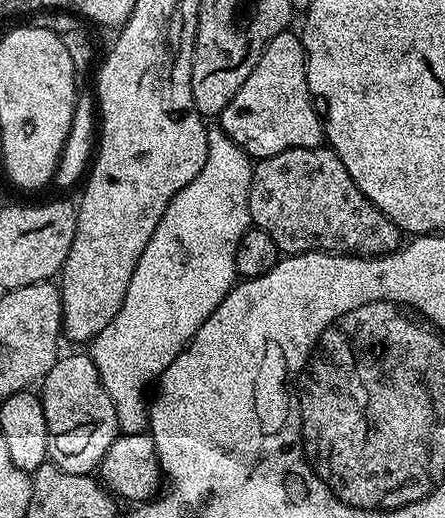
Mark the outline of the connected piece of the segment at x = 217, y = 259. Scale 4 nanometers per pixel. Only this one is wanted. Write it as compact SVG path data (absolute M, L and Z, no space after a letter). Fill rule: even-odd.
M211 127L208 131L208 158L204 158L204 167L200 174L196 174L196 178L192 178L192 182L188 182L188 186L174 195L172 202L168 202L168 210L164 210L156 230L152 230L152 238L148 238L148 246L144 246L144 254L140 254L140 262L136 262L136 270L132 270L132 282L128 282L128 294L124 294L124 302L116 318L112 318L112 322L108 322L108 326L104 326L104 330L100 330L100 334L89 341L88 355L100 374L104 390L108 390L112 398L118 427L125 434L140 434L149 429L148 393L152 385L186 349L196 330L204 326L212 310L224 302L239 279L236 250L240 238L252 226L248 190L253 173L252 157L236 146L236 142L232 142L232 138L228 138L221 127Z

